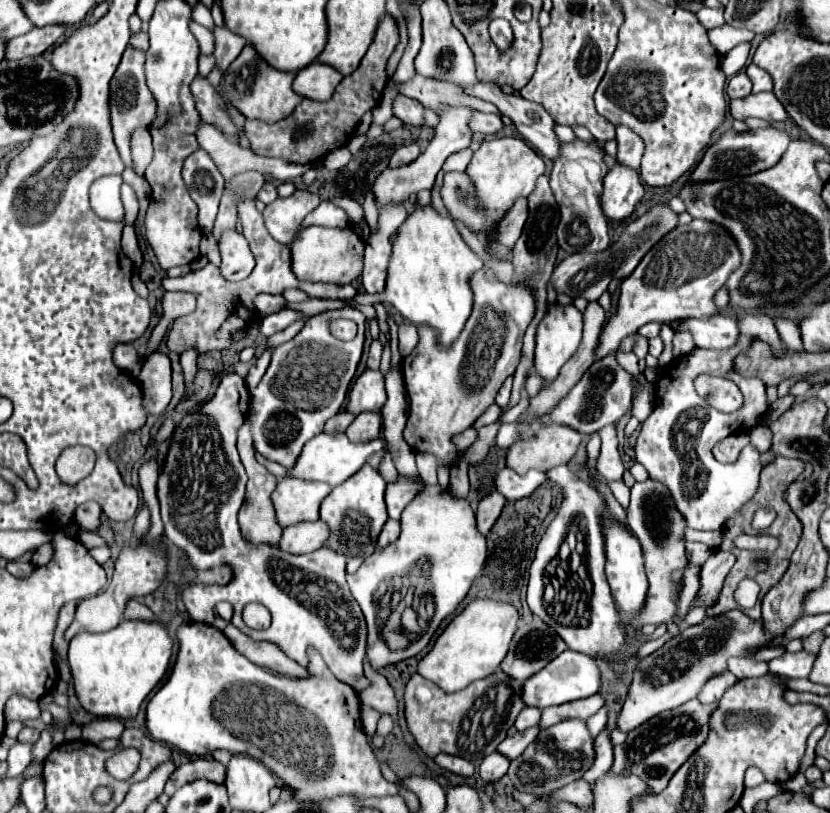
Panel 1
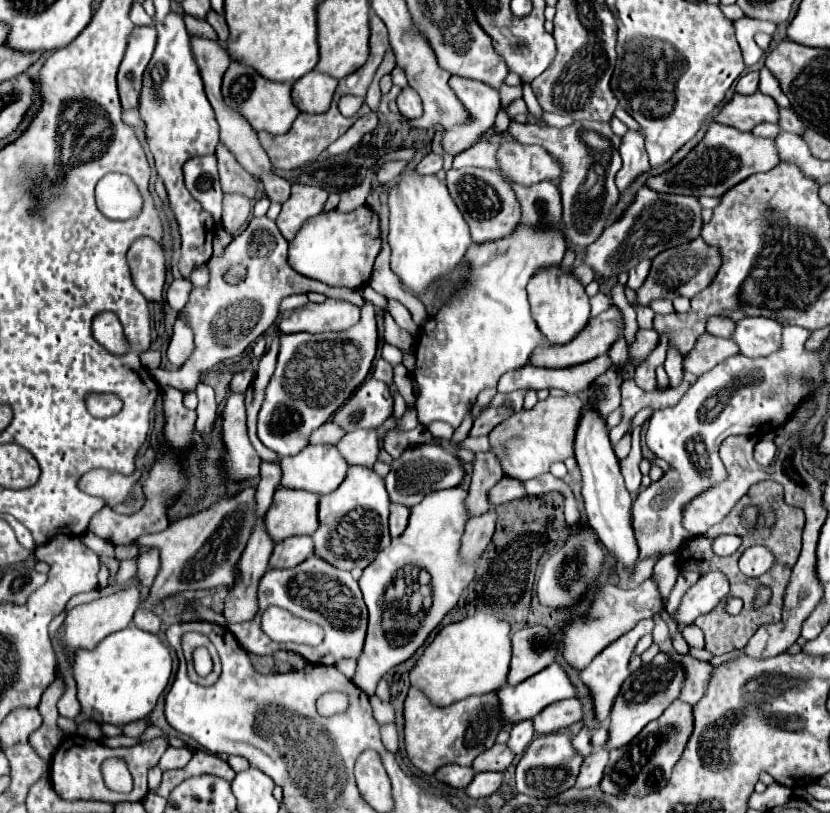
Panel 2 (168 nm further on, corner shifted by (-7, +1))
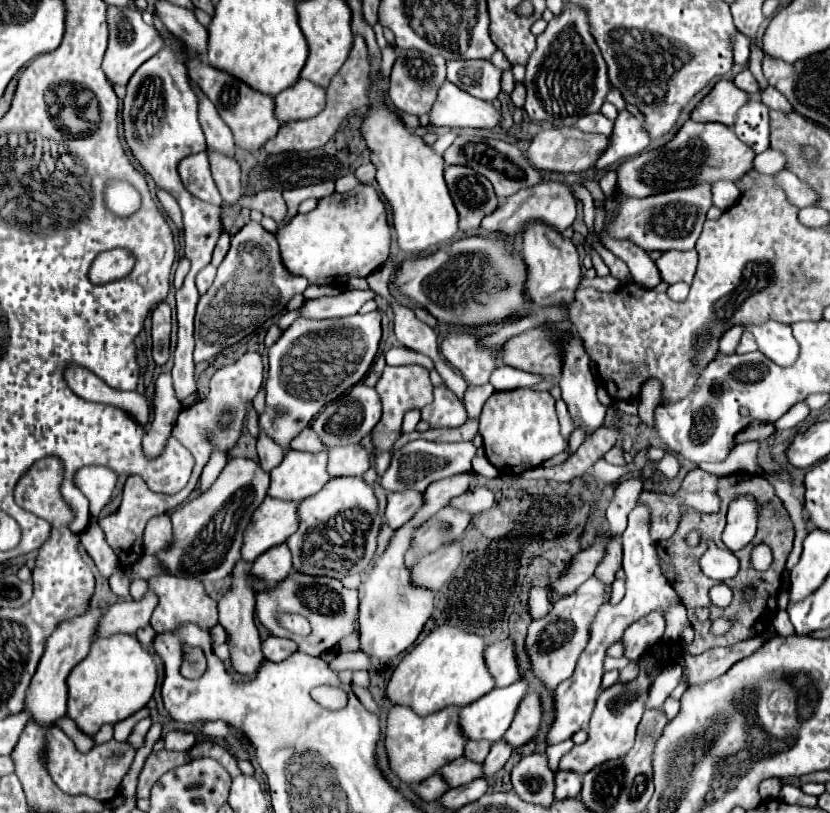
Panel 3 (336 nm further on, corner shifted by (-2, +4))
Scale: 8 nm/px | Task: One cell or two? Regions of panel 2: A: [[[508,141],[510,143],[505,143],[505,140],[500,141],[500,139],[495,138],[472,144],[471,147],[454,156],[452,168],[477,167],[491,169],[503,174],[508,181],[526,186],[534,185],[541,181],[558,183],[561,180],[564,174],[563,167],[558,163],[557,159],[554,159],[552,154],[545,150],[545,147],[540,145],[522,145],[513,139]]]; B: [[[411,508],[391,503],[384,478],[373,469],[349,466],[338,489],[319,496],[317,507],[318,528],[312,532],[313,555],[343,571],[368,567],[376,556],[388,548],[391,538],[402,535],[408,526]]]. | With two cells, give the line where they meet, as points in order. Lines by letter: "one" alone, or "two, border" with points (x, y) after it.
A: two, border (501, 141), (496, 154), (499, 171)
B: two, border (391, 503), (388, 508), (388, 532), (391, 537)

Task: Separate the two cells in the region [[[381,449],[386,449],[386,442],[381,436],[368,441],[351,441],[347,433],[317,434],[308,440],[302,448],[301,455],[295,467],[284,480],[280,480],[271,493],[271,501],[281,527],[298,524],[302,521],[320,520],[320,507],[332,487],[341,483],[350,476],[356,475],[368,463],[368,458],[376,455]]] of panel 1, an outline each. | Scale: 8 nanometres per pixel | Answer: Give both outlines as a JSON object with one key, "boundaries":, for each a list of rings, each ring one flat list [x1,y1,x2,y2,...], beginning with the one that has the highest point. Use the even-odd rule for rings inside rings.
{"boundaries":[[[328,433,317,434,311,440,308,440,302,448,301,455,297,460,295,467,289,472,289,475,305,480,315,480,330,484,335,487,350,476,356,475,368,463,368,458,376,455,381,449,386,449,386,442,381,436,368,441,351,441,347,433]],[[288,474,271,493,271,501,281,527,302,521,320,520,320,507,331,492,331,485,315,480,296,478]]]}

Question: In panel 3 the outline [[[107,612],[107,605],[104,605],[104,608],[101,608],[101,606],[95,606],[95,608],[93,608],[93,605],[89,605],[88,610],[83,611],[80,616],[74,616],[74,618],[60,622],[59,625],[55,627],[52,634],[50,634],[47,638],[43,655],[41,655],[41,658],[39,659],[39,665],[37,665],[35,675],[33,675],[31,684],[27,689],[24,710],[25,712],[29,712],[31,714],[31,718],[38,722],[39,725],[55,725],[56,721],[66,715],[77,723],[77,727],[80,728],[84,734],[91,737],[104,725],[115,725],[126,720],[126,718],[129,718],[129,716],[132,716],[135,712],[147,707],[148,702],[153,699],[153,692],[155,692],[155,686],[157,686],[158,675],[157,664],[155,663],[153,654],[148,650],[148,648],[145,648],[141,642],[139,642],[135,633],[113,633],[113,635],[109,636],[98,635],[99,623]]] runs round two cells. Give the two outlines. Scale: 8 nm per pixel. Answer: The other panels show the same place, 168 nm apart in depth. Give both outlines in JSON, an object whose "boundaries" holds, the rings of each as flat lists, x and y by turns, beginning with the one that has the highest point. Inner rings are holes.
{"boundaries":[[[89,605,87,611,80,616,63,620,55,627,47,638,43,655,39,659,39,665,31,684,27,689,25,712,31,714,31,718,39,725,55,725,56,721,66,715,68,706,68,686,66,684,71,670,89,654,91,644,98,635,98,626,103,616,108,612,108,606]],[[135,633,97,635,89,654,67,677,68,706,66,716,88,736,104,725,115,725,147,707,157,686,157,664,153,654,137,639]]]}

